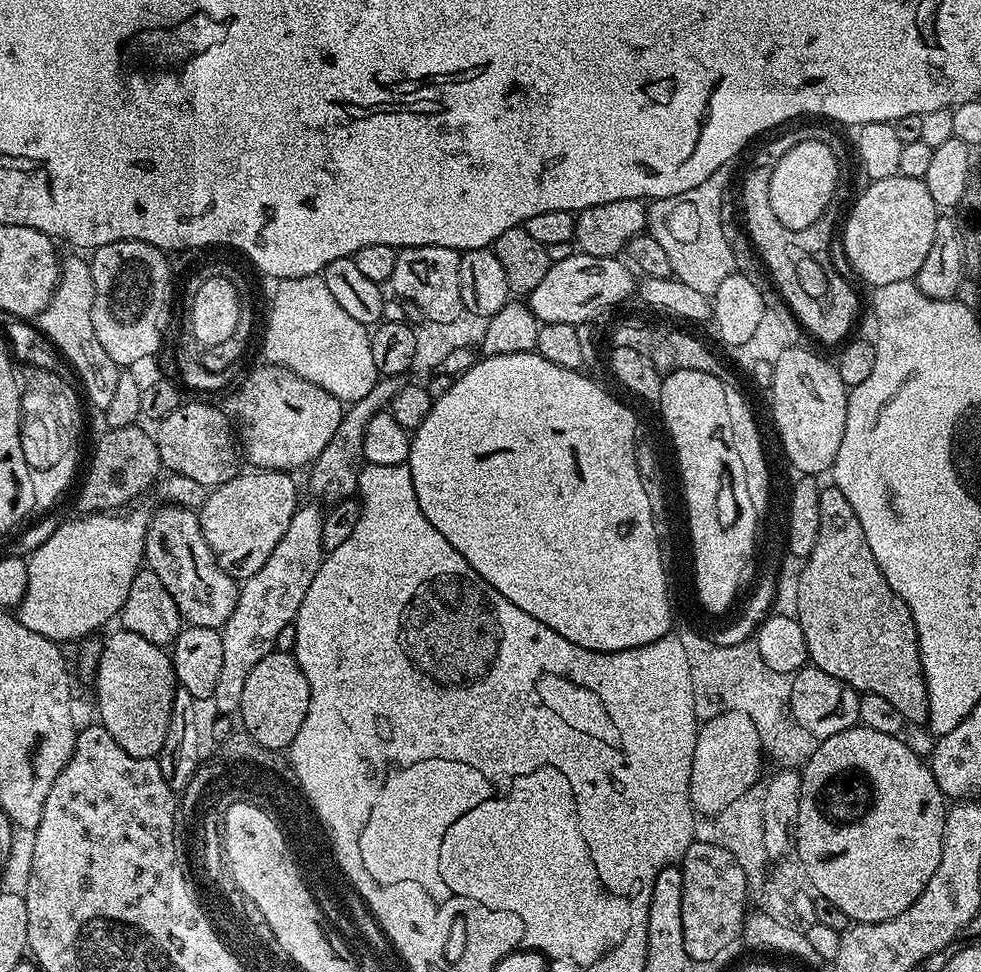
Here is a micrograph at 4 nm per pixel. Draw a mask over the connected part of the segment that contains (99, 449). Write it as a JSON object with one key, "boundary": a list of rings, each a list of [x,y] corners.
{"boundary":[[[131,424],[125,428],[108,428],[105,433],[92,452],[92,461],[88,464],[84,485],[80,488],[79,511],[84,514],[115,513],[117,510],[124,510],[135,505],[139,501],[136,499],[152,483],[152,487],[157,483],[161,475],[159,472],[162,472],[156,441],[151,435],[147,436],[140,426]]]}

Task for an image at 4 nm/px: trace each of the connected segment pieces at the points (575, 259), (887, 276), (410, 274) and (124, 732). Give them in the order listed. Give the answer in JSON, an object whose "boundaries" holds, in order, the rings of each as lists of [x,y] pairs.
{"boundaries":[[[[580,252],[570,258],[562,258],[562,262],[552,262],[542,277],[542,282],[538,282],[538,286],[534,286],[532,293],[527,296],[528,309],[537,316],[541,324],[585,323],[597,315],[595,312],[604,312],[607,308],[622,303],[631,292],[633,295],[637,291],[638,280],[637,277],[632,277],[631,271],[633,269],[623,259],[615,256],[594,258]]],[[[891,176],[885,180],[873,180],[869,188],[856,200],[848,221],[843,221],[844,252],[852,268],[873,289],[890,282],[912,280],[918,274],[926,254],[930,254],[930,242],[934,242],[938,209],[930,190],[923,180]]],[[[414,246],[397,251],[390,281],[400,300],[409,299],[421,309],[427,321],[454,322],[464,312],[462,286],[458,282],[461,253],[446,246]]],[[[116,630],[107,641],[103,641],[100,650],[100,661],[94,677],[96,683],[96,704],[100,707],[99,723],[105,730],[134,758],[156,758],[162,750],[162,742],[166,742],[166,726],[170,722],[172,699],[176,697],[176,675],[172,669],[171,655],[161,645],[146,642],[146,638],[133,632]]]]}

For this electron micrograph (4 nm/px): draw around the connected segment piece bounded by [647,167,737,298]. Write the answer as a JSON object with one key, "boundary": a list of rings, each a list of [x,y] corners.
{"boundary":[[[727,167],[714,170],[714,174],[710,174],[706,182],[694,186],[694,190],[653,200],[647,205],[647,231],[658,240],[663,252],[670,258],[673,277],[709,298],[737,267],[736,256],[732,253],[733,241],[722,230],[720,209],[724,204],[724,191],[728,188],[728,171]]]}

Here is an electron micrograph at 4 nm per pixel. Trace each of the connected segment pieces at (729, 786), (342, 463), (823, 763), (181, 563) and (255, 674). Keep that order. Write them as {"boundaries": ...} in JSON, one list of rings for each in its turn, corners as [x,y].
{"boundaries":[[[[738,715],[722,716],[714,720],[695,743],[690,774],[691,800],[696,800],[700,810],[718,810],[722,804],[718,794],[722,794],[720,798],[740,794],[754,780],[754,776],[763,771],[762,758],[764,759],[764,745],[757,741],[756,732],[748,720]]],[[[397,376],[379,377],[379,380],[369,390],[364,398],[351,403],[344,411],[344,416],[338,424],[334,437],[326,444],[322,454],[311,465],[308,474],[308,486],[311,492],[321,501],[337,502],[351,497],[357,490],[357,480],[364,465],[362,454],[362,438],[365,437],[365,427],[374,414],[383,411],[391,405],[394,394],[401,388],[403,381]]],[[[857,726],[850,730],[842,730],[842,734],[828,736],[817,743],[814,754],[803,765],[802,798],[798,806],[798,822],[796,823],[796,859],[804,875],[815,889],[815,895],[822,898],[830,898],[841,910],[848,915],[849,921],[857,924],[873,924],[874,922],[886,922],[902,910],[906,910],[926,890],[926,882],[930,882],[934,870],[938,870],[938,862],[942,858],[942,838],[944,837],[944,818],[946,815],[946,797],[940,791],[938,782],[934,778],[931,767],[911,748],[903,744],[900,736],[882,734],[879,730],[870,730],[863,726]]],[[[164,507],[168,508],[160,508],[156,513],[153,511],[148,517],[144,564],[151,572],[158,574],[170,598],[174,598],[185,625],[223,629],[238,602],[238,581],[218,566],[202,534],[199,515],[191,508]]],[[[277,650],[266,654],[250,675],[246,678],[246,687],[242,690],[242,702],[238,709],[239,718],[248,722],[256,739],[271,744],[273,747],[288,743],[295,735],[300,720],[306,718],[310,710],[310,686],[306,682],[306,674],[298,666],[295,655],[291,651]]]]}

